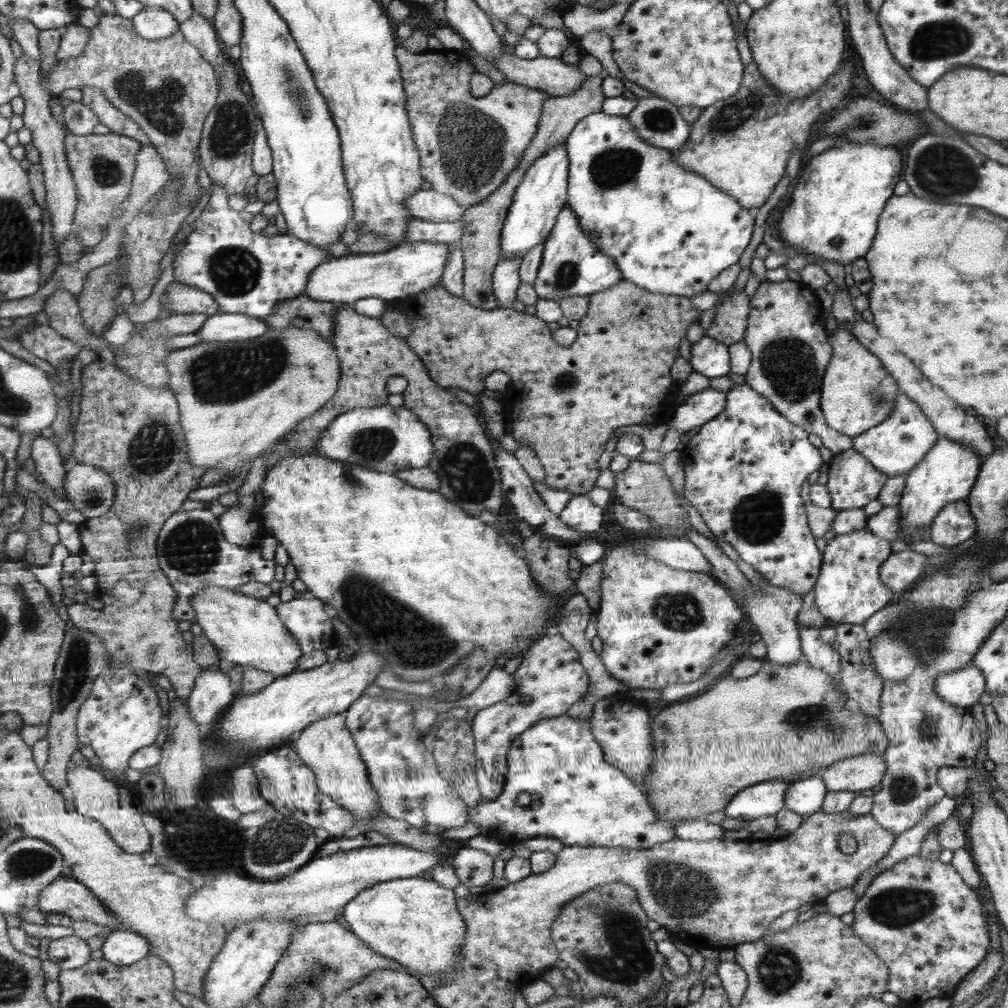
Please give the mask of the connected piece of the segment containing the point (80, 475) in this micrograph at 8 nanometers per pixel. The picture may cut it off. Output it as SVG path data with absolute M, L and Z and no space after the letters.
M78 463L65 477L66 500L86 519L104 517L116 502L116 484L104 469Z

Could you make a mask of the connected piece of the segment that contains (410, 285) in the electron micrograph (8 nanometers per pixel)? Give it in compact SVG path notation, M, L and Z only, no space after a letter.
M415 241L403 243L379 254L328 257L323 264L319 264L317 268L313 269L304 294L311 296L313 300L352 306L365 297L397 302L440 284L449 253L448 244Z

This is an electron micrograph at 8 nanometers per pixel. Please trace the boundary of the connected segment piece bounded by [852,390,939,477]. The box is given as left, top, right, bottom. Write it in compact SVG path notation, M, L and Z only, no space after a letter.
M899 390L893 412L876 427L852 437L852 449L864 456L875 470L886 477L905 477L924 459L938 438L939 434L933 428L932 421L924 415L920 405L909 400Z

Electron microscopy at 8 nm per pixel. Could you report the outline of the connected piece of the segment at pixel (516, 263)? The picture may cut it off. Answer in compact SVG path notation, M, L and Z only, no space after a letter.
M502 256L497 261L496 267L492 274L492 292L495 294L497 307L512 307L511 302L516 299L517 287L520 285L518 268L520 267L520 259L518 256Z

